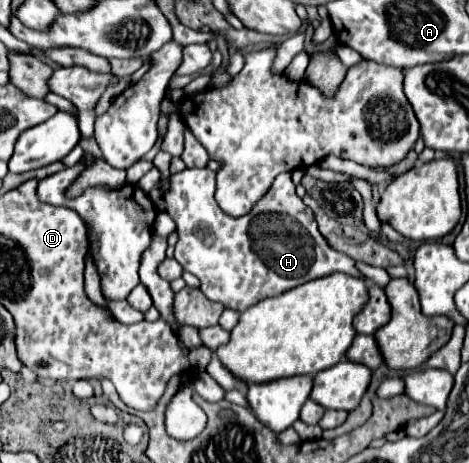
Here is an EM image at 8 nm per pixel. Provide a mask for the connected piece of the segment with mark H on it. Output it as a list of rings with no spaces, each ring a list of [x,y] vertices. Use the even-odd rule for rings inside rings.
[[[187,168],[171,176],[171,188],[163,196],[167,214],[175,224],[179,222],[175,258],[185,272],[199,278],[199,288],[209,300],[243,312],[259,300],[279,296],[325,274],[343,272],[361,276],[355,262],[347,254],[333,250],[319,234],[311,208],[295,194],[291,172],[279,174],[269,192],[241,218],[231,218],[219,210],[213,198],[215,189],[216,172],[209,168]]]

